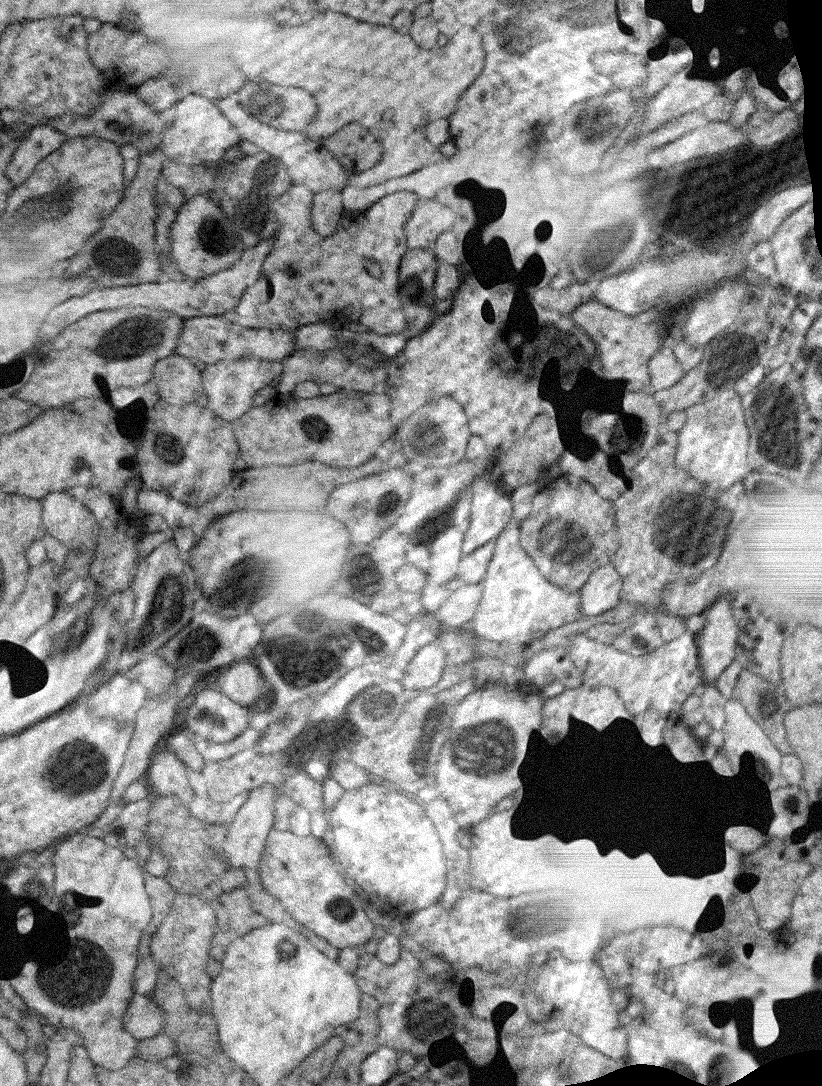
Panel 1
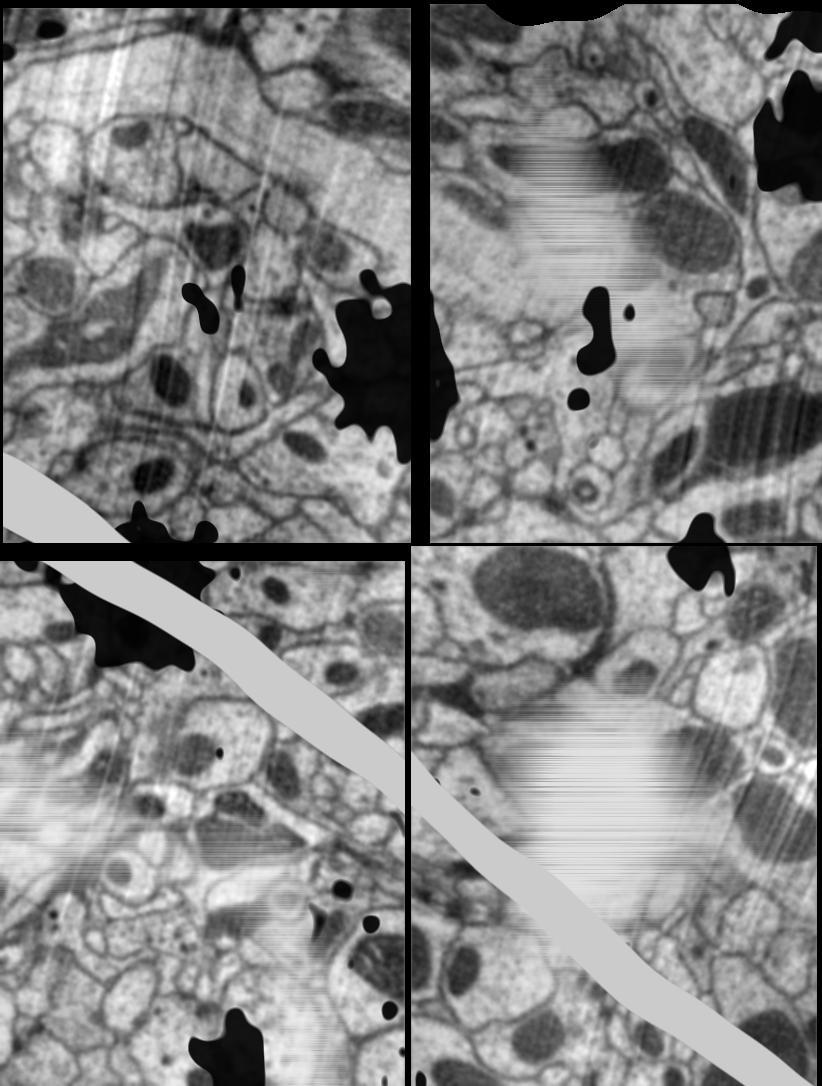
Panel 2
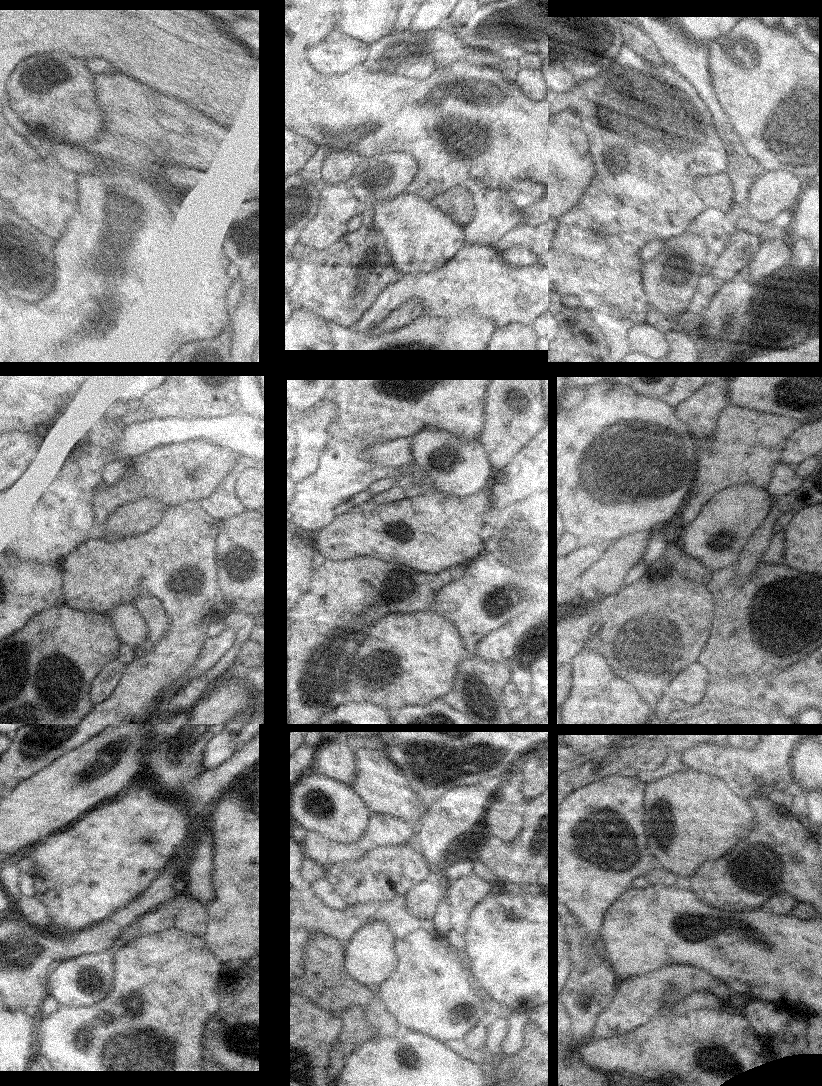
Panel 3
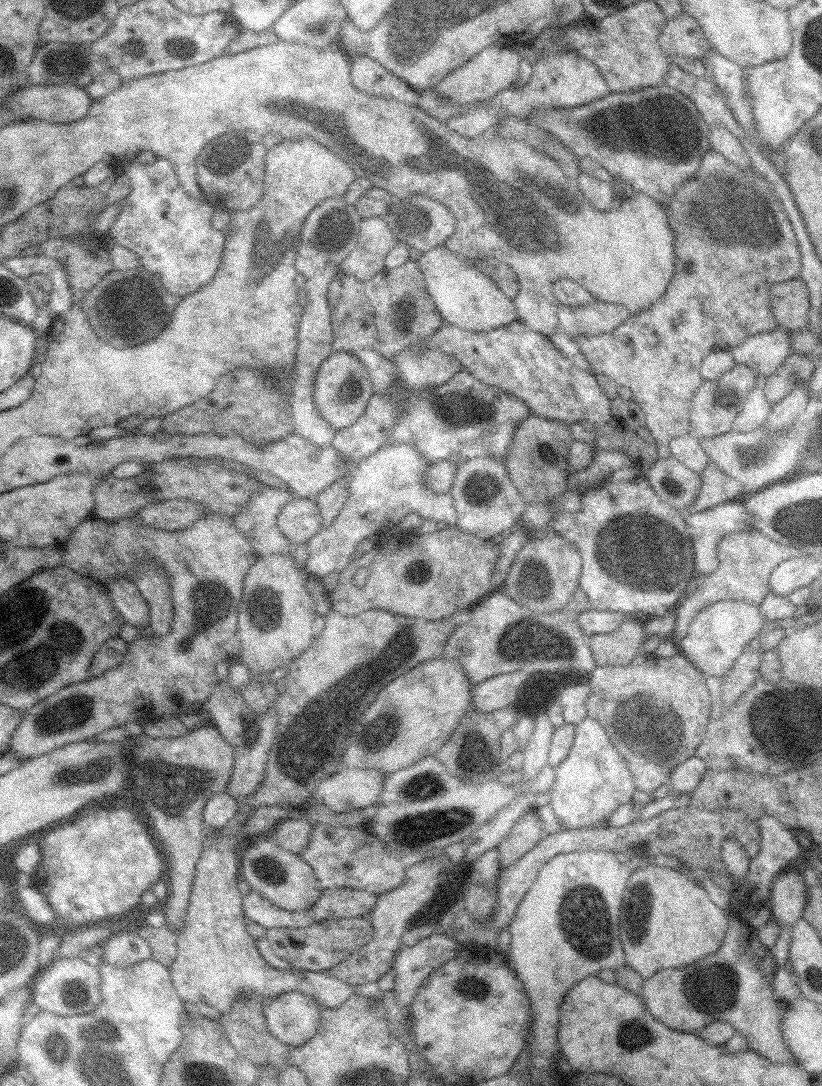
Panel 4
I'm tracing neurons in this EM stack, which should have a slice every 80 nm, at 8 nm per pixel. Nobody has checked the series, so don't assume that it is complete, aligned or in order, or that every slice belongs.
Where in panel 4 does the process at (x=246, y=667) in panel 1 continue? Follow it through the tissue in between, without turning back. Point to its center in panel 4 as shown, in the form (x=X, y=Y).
(x=291, y=836)

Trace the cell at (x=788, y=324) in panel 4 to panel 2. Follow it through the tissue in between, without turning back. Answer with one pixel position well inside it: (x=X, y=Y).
(x=716, y=308)

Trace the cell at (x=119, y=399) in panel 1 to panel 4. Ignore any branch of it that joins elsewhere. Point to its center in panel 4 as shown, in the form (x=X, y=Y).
(x=258, y=524)

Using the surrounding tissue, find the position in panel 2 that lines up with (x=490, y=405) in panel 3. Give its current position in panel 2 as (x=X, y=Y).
(x=390, y=497)

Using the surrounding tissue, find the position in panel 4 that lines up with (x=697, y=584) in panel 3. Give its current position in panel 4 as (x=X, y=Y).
(x=695, y=682)

